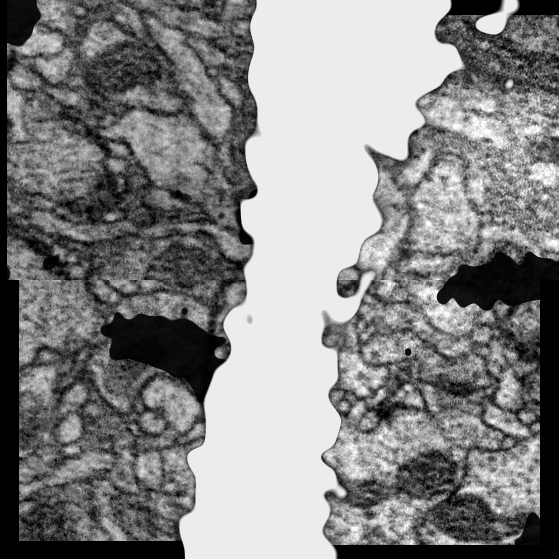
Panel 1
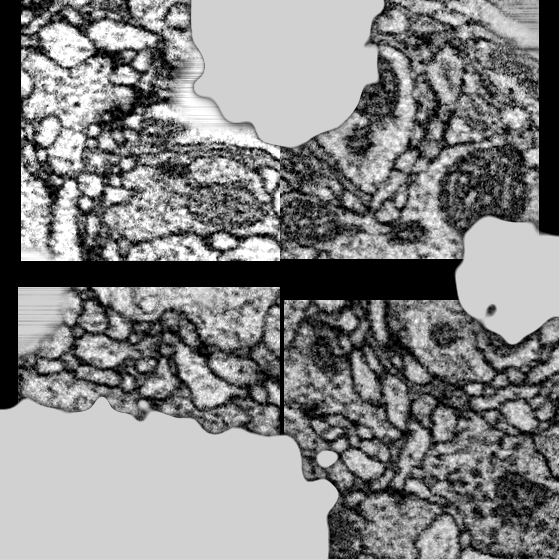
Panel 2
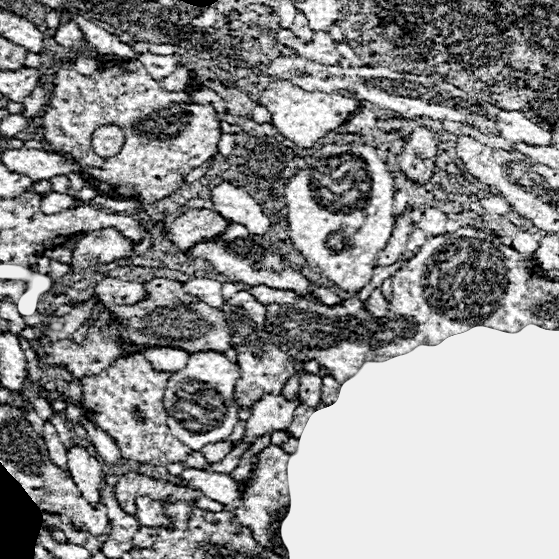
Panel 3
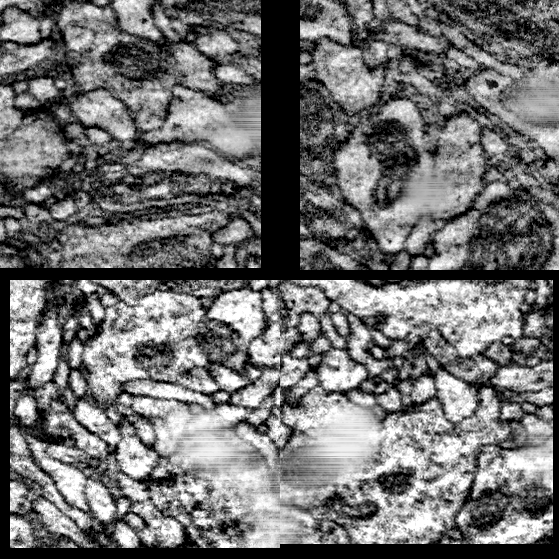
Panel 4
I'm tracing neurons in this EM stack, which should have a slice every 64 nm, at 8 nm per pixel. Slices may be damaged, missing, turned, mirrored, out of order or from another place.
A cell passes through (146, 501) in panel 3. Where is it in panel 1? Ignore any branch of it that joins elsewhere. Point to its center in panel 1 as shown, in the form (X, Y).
(181, 408)

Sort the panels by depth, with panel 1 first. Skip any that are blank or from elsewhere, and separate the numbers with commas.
1, 4, 2, 3

